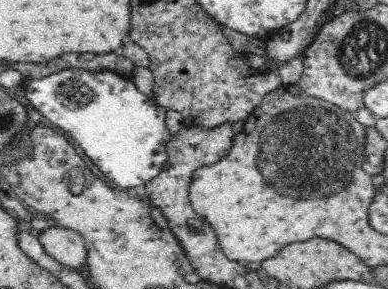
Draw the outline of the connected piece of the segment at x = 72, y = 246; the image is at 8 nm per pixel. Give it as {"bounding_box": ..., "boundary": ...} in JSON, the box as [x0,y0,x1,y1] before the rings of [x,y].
{"bounding_box":[37,222,86,269],"boundary":[[[50,222],[37,237],[44,251],[60,265],[71,269],[83,268],[86,243],[78,232]]]}

